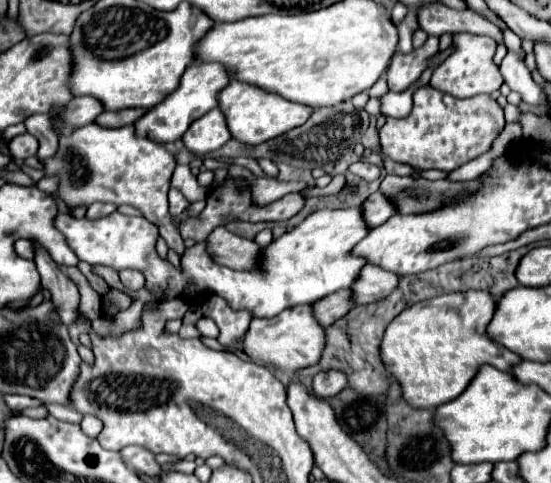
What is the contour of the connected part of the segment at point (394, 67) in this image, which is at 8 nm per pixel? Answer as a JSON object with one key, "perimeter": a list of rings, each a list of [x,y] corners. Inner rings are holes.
{"perimeter":[[[429,35],[421,49],[413,49],[409,55],[395,53],[387,69],[389,89],[407,89],[425,71],[425,61],[439,49],[439,37]]]}

